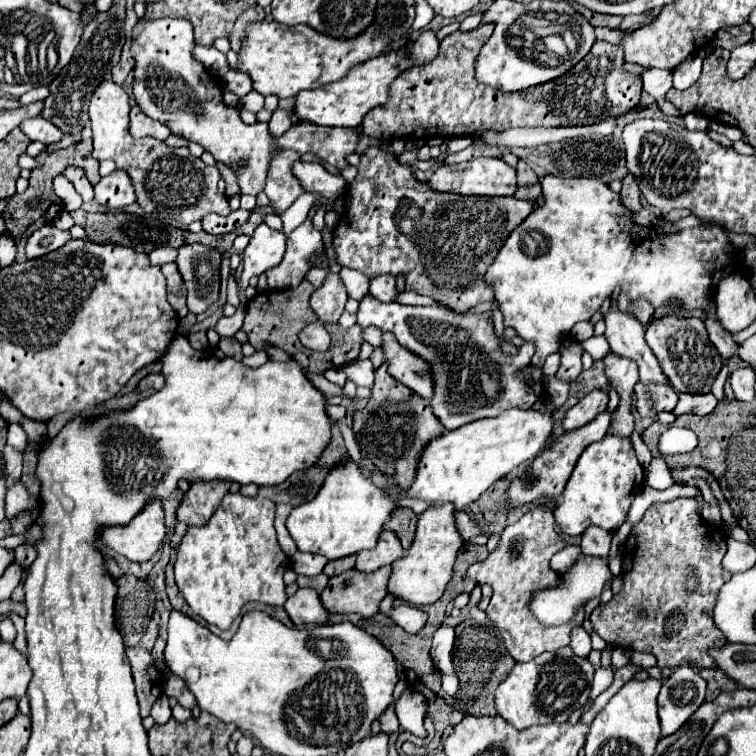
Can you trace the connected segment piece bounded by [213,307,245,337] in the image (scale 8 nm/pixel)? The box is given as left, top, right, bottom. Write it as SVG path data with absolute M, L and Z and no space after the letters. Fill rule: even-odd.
M237 307L235 315L231 317L221 317L217 323L215 323L215 331L219 333L219 337L227 337L227 335L235 335L241 325L243 325L243 317L245 317L245 307Z

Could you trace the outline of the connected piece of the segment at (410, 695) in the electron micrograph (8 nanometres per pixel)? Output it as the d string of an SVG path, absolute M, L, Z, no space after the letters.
M405 689L395 703L395 713L399 717L401 729L425 737L425 729L423 729L425 709L427 709L425 697L415 689Z

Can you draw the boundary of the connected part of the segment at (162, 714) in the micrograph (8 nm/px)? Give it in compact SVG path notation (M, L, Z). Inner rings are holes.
M161 695L161 697L153 703L153 707L151 707L151 717L155 719L157 725L169 721L169 717L171 717L171 707L169 707L169 703L167 703L167 695Z

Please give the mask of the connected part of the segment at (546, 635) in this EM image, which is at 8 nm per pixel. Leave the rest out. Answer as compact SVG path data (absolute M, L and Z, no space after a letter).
M537 505L531 511L527 511L517 523L509 525L501 533L499 547L493 553L489 553L489 557L485 561L469 567L469 575L477 583L481 583L481 585L485 583L485 585L493 587L493 597L491 597L491 603L487 605L485 613L487 613L489 621L499 629L509 655L517 663L527 663L545 651L557 651L557 649L569 645L571 631L575 627L583 625L583 619L585 619L583 607L577 609L577 617L573 617L569 623L557 625L557 627L541 625L529 609L529 601L531 601L533 593L537 593L537 589L553 589L560 583L561 579L555 571L551 571L549 561L563 547L565 547L565 543L559 537L559 533L555 531L553 511L547 509L545 505Z

